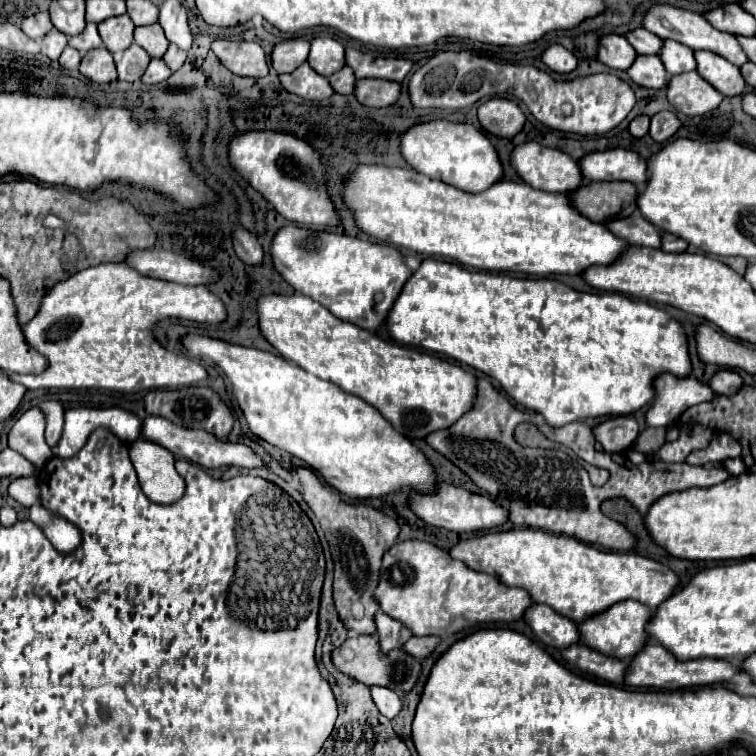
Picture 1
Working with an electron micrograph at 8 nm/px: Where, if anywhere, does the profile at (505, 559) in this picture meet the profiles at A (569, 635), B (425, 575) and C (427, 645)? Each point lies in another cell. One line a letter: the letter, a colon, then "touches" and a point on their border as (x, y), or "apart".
A: touches (557, 612)
B: touches (493, 576)
C: apart

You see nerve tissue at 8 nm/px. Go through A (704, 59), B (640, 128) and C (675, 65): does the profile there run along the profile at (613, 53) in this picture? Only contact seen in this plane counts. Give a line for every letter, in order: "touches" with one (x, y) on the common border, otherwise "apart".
A: apart
B: apart
C: apart

